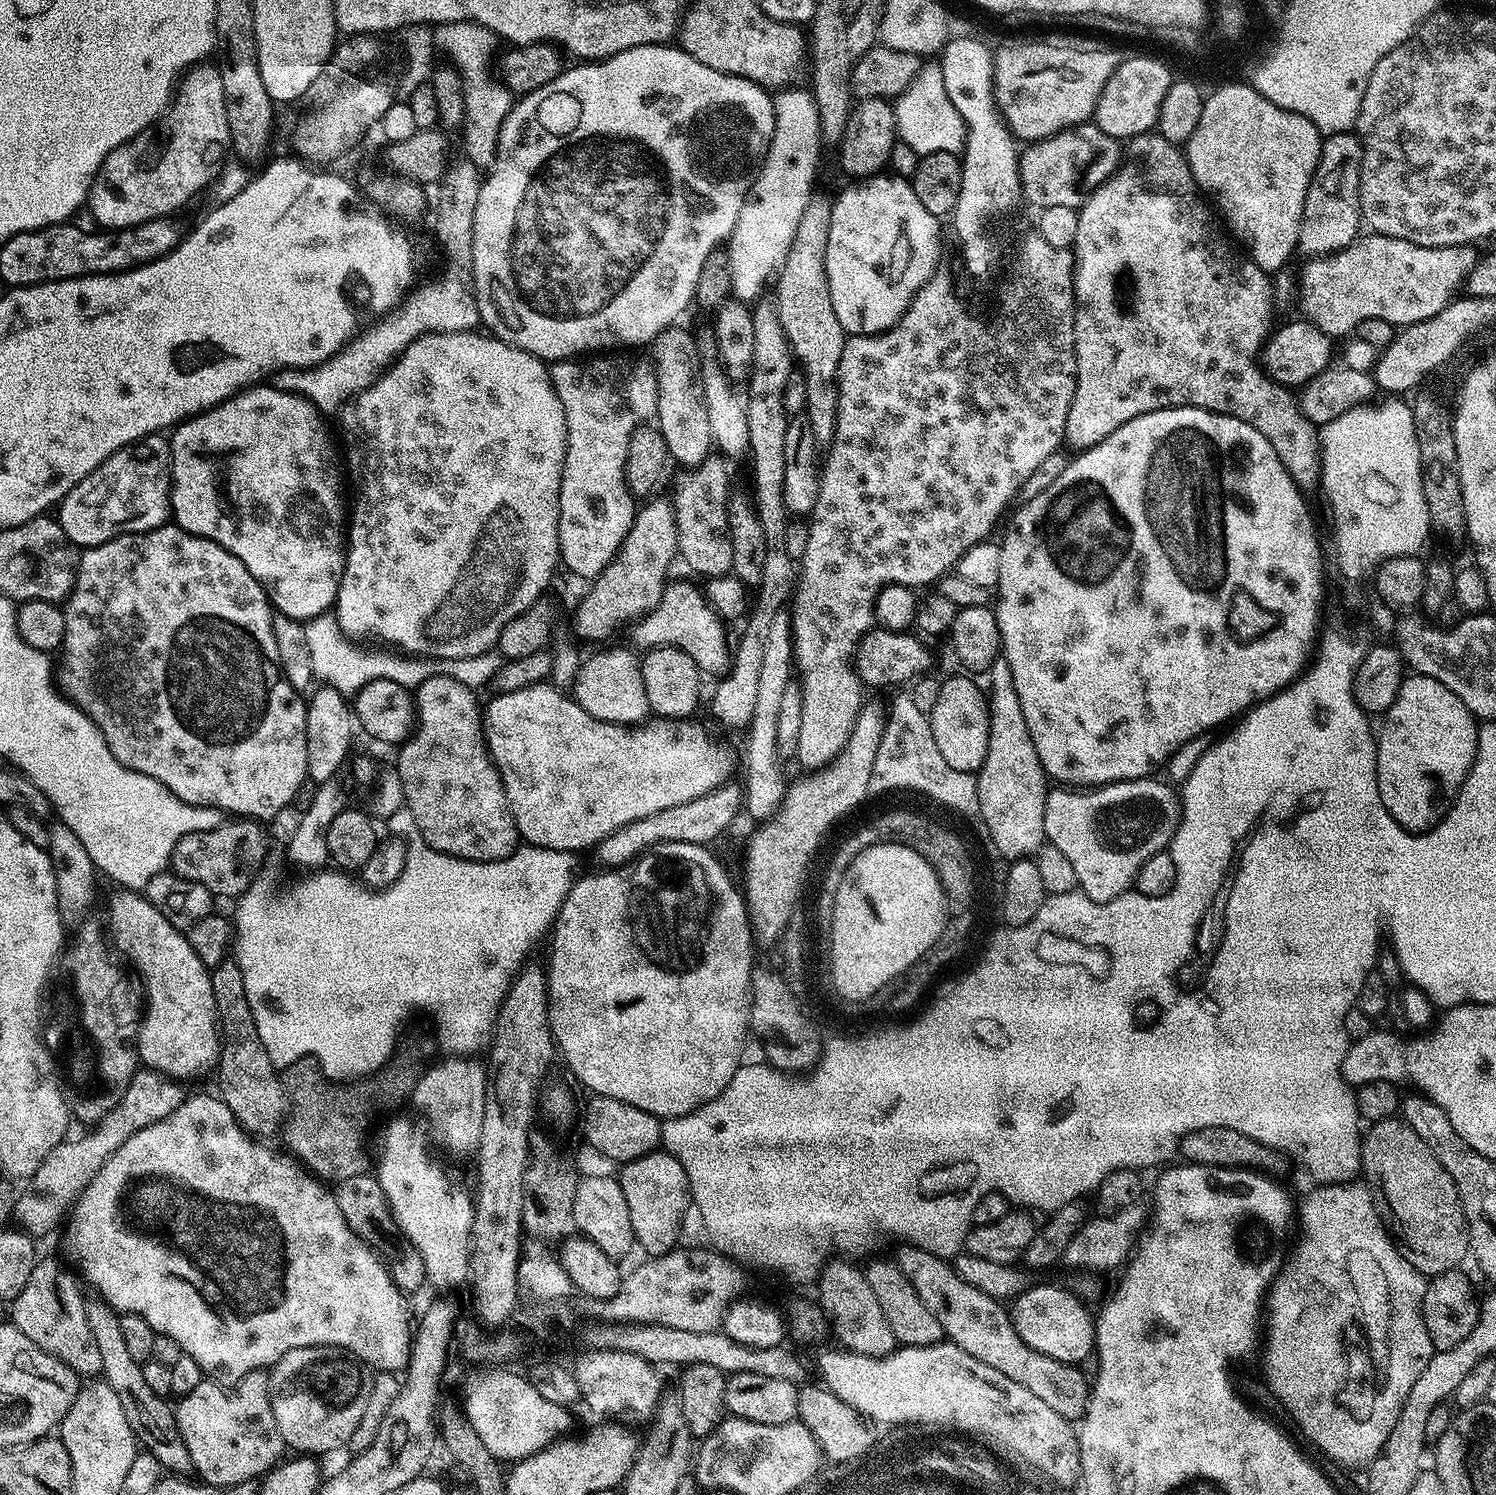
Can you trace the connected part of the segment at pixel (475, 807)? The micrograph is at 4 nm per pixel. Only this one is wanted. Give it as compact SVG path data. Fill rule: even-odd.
M426 678L414 692L418 727L399 749L394 771L402 782L407 811L412 811L412 820L427 847L460 860L501 860L516 851L518 833L506 798L504 777L492 761L491 752L478 752L478 744L472 740L485 737L481 713L463 716L456 709L456 700L471 696L473 689L454 678Z

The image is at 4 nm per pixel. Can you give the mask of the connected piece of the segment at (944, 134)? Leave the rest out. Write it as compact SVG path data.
M925 63L903 94L895 97L894 107L899 139L921 156L935 152L963 153L966 143L964 119L946 94L939 63Z

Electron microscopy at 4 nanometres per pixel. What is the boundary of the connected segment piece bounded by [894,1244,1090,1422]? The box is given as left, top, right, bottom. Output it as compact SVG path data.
M904 1244L894 1255L894 1263L910 1278L910 1286L918 1290L918 1298L926 1302L926 1310L938 1318L945 1337L956 1344L970 1358L978 1358L978 1362L986 1362L986 1366L994 1366L998 1374L1006 1374L1006 1378L1014 1378L1030 1394L1042 1398L1050 1410L1062 1414L1069 1422L1076 1422L1088 1410L1090 1380L1083 1376L1075 1364L1064 1364L1060 1360L1050 1358L1038 1350L1034 1350L1022 1342L1018 1330L1012 1324L1009 1309L1001 1301L976 1289L956 1272L955 1267L945 1257L935 1256L913 1244Z

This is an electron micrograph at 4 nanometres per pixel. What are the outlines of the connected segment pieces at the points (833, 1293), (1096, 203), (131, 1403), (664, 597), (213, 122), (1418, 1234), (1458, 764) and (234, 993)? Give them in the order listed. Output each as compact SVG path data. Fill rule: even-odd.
M846 1262L831 1265L819 1279L821 1307L827 1314L832 1325L833 1333L840 1338L841 1344L847 1351L861 1353L868 1357L884 1357L895 1351L897 1347L894 1332L883 1317L878 1298L874 1295L863 1271L848 1266Z
M1157 135L1152 138L1140 138L1135 141L1136 153L1128 165L1112 173L1095 192L1091 193L1080 205L1078 211L1078 238L1074 245L1076 257L1076 389L1070 402L1070 410L1066 414L1063 439L1072 450L1093 448L1102 442L1118 426L1130 422L1147 412L1157 412L1163 408L1204 408L1208 412L1217 412L1223 416L1233 416L1258 430L1274 446L1282 466L1290 474L1297 488L1307 490L1321 483L1320 481L1320 434L1317 425L1310 422L1300 409L1299 399L1291 396L1289 389L1279 381L1273 380L1258 363L1264 346L1273 331L1272 324L1272 284L1269 273L1262 271L1252 257L1243 251L1236 252L1237 245L1227 235L1220 233L1216 225L1217 217L1213 209L1204 205L1205 197L1198 191L1198 185L1188 169L1185 153L1177 145L1171 144L1166 138Z
M92 1298L85 1303L86 1322L90 1322L90 1334L94 1334L94 1340L98 1342L98 1351L102 1354L102 1380L103 1383L110 1386L110 1390L114 1390L114 1394L118 1394L118 1402L122 1402L122 1410L126 1414L126 1422L130 1422L133 1432L136 1433L137 1441L150 1453L155 1456L161 1463L163 1471L168 1474L188 1474L193 1471L192 1458L190 1450L186 1450L186 1442L182 1438L182 1434L178 1430L178 1422L173 1405L167 1399L158 1394L154 1394L154 1390L150 1390L145 1376L142 1374L142 1365L134 1362L134 1358L130 1358L130 1353L126 1347L126 1342L122 1339L122 1326L120 1325L120 1316L115 1309L109 1307L102 1300Z
M680 580L677 584L671 582L663 585L659 601L652 605L651 609L639 617L635 621L632 636L641 644L641 649L647 650L649 648L677 648L686 654L690 654L690 658L694 658L694 662L700 667L701 673L708 672L715 678L720 678L729 671L733 659L733 653L730 651L730 644L728 648L728 632L725 621L722 617L712 609L712 605L708 603L708 597L703 591L700 592L692 584L687 584L686 581Z
M197 63L179 77L170 107L159 126L144 128L134 139L114 149L102 162L98 174L92 179L92 191L86 201L101 229L132 228L135 224L157 220L159 216L172 216L219 174L224 151L227 153L230 148L230 130L226 122L220 69L215 63L208 63Z
M1389 1118L1375 1121L1372 1128L1363 1133L1360 1146L1360 1167L1363 1179L1372 1189L1382 1219L1391 1235L1398 1241L1405 1258L1411 1262L1425 1277L1437 1276L1440 1272L1448 1272L1451 1268L1460 1268L1468 1250L1468 1229L1464 1222L1464 1211L1460 1205L1460 1191L1454 1186L1454 1178L1434 1158L1434 1150L1414 1134L1409 1124L1400 1118Z
M1408 674L1401 679L1400 689L1394 698L1394 702L1388 707L1388 711L1383 713L1384 729L1379 729L1378 739L1376 741L1376 785L1378 786L1378 794L1382 798L1382 802L1386 806L1386 810L1394 818L1394 822L1398 822L1406 831L1413 834L1423 834L1431 832L1433 826L1439 824L1447 815L1449 808L1452 806L1453 800L1460 792L1464 779L1467 778L1468 772L1472 768L1472 764L1476 760L1477 731L1478 720L1473 716L1470 709L1452 693L1448 684L1438 682L1429 676L1421 676L1419 674Z
M225 958L211 969L211 973L222 1037L218 1095L249 1132L268 1132L275 1124L277 1127L281 1123L286 1112L284 1081L258 1038L258 1028L254 1026L254 1014L250 1014L250 1002L246 998L246 986L238 962L235 958Z

